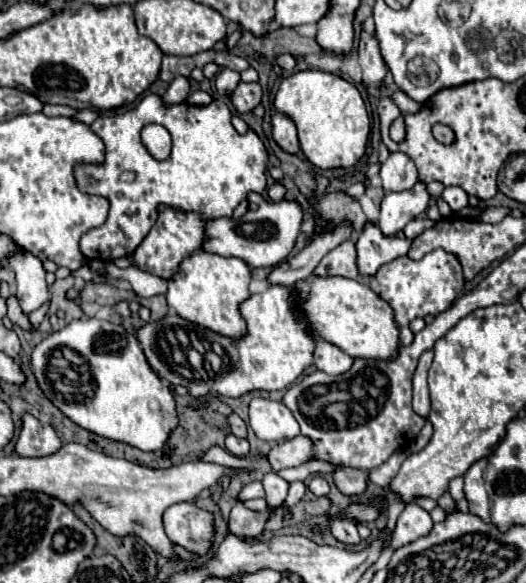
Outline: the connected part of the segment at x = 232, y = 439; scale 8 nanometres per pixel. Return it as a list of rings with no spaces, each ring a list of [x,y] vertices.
[[[233,433],[227,435],[225,447],[227,447],[227,451],[233,453],[233,455],[241,455],[241,457],[243,457],[243,455],[249,453],[249,443],[247,443],[247,439],[239,439],[239,437],[235,437]]]

